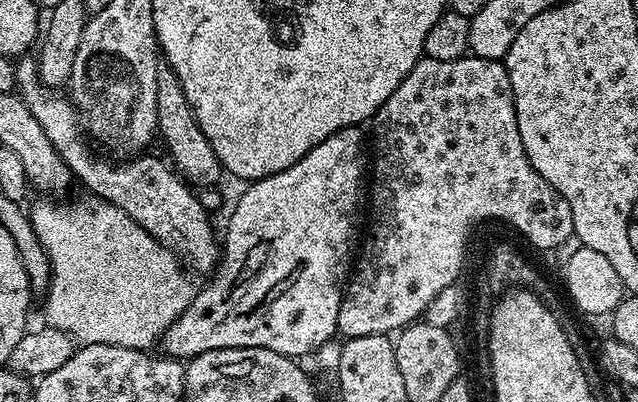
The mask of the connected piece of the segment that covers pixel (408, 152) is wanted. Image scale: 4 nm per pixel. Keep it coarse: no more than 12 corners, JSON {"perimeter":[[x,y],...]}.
{"perimeter":[[422,56],[371,118],[342,338],[458,284],[484,221],[560,250],[501,61]]}

